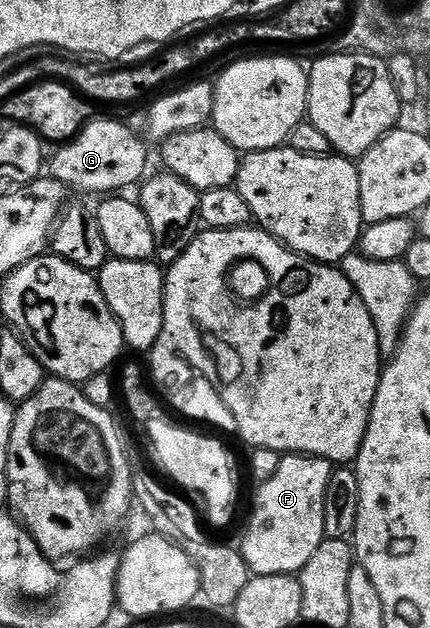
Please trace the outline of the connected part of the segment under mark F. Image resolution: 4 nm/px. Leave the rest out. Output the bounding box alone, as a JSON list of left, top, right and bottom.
[240,453,332,576]

